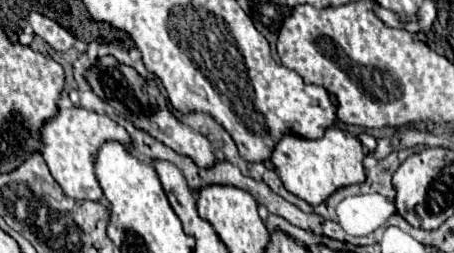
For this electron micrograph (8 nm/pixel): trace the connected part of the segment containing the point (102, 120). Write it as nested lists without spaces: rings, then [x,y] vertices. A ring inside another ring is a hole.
[[[69,107],[61,109],[59,115],[43,125],[43,147],[41,155],[45,163],[51,169],[51,175],[61,185],[63,193],[73,199],[87,199],[87,201],[99,201],[103,197],[101,185],[95,175],[95,155],[101,147],[101,143],[117,141],[129,149],[133,149],[133,141],[125,127],[117,125],[107,115],[99,115],[95,111],[87,111],[83,107]]]

